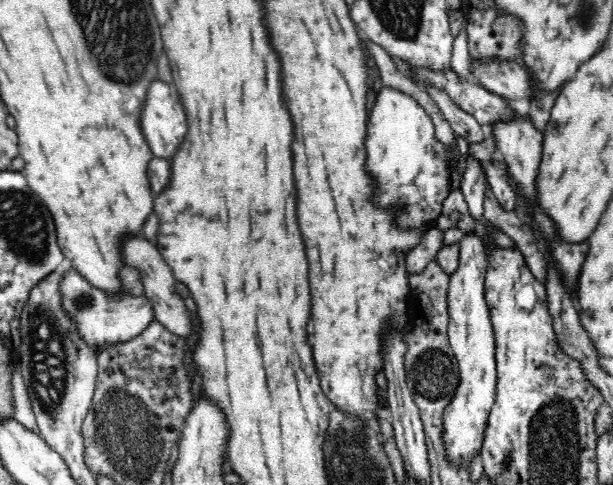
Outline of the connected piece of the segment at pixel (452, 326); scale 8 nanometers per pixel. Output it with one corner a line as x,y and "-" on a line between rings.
465,233
465,236
458,242
459,245
459,266
450,276
448,286
448,341
460,368
460,381
451,403
443,412
443,447
446,453
447,463
455,469
468,467
473,459
481,454
483,442
485,442
485,431
489,424
489,416
493,410
496,399
496,358
495,358
495,335
491,326
491,317
485,301
484,282
488,269
483,243
478,235

